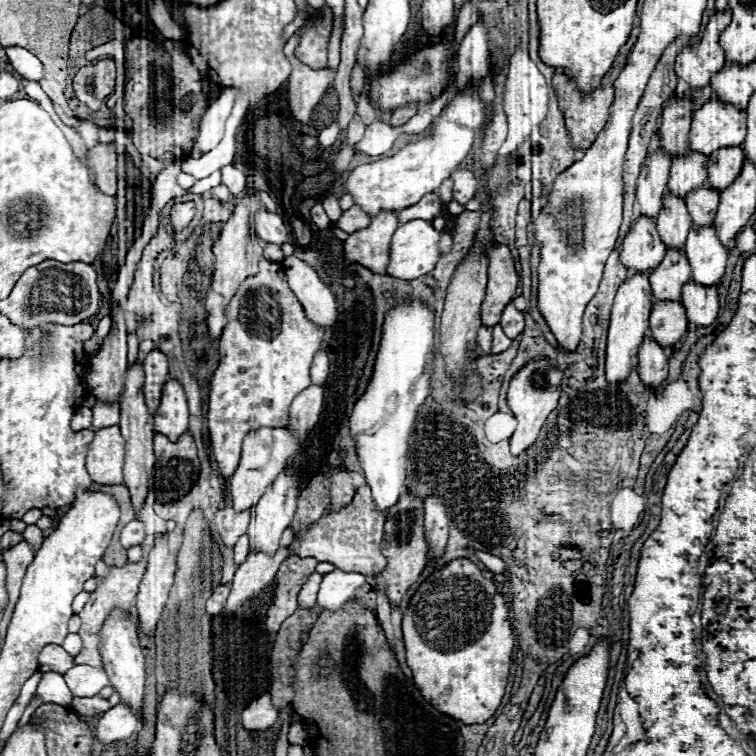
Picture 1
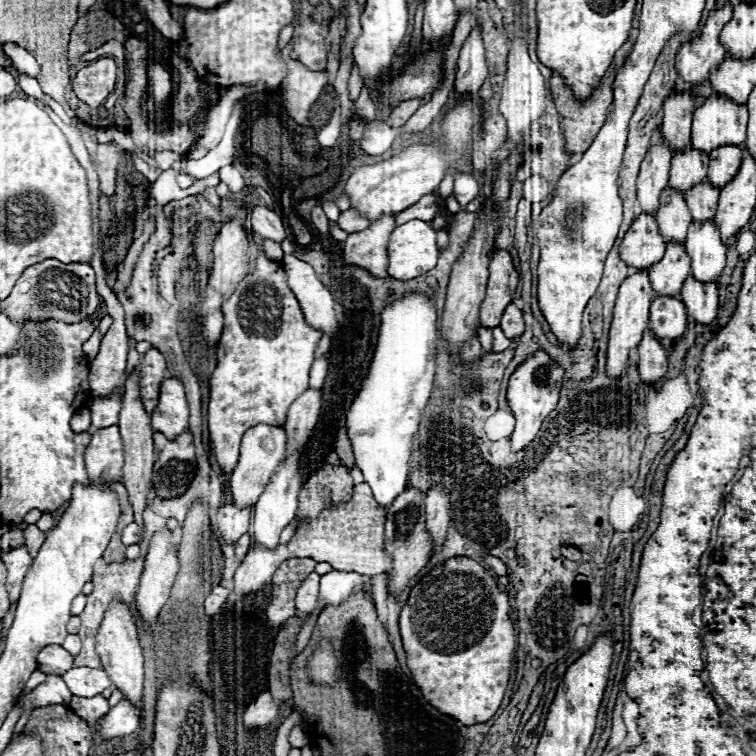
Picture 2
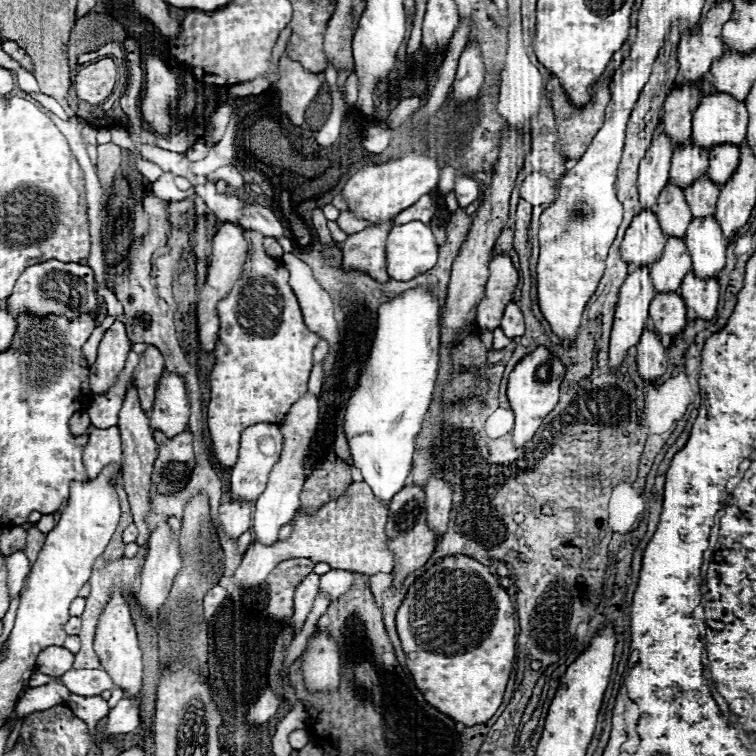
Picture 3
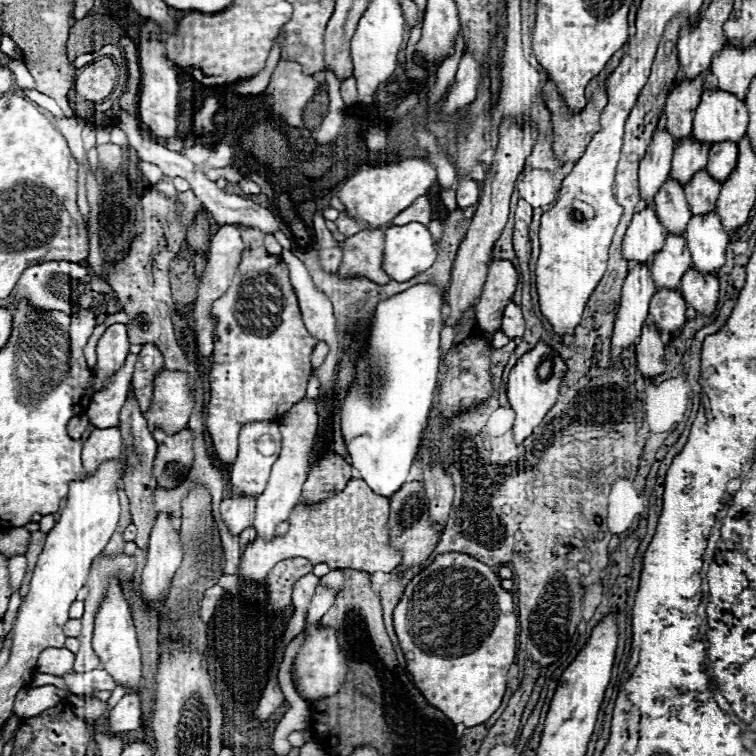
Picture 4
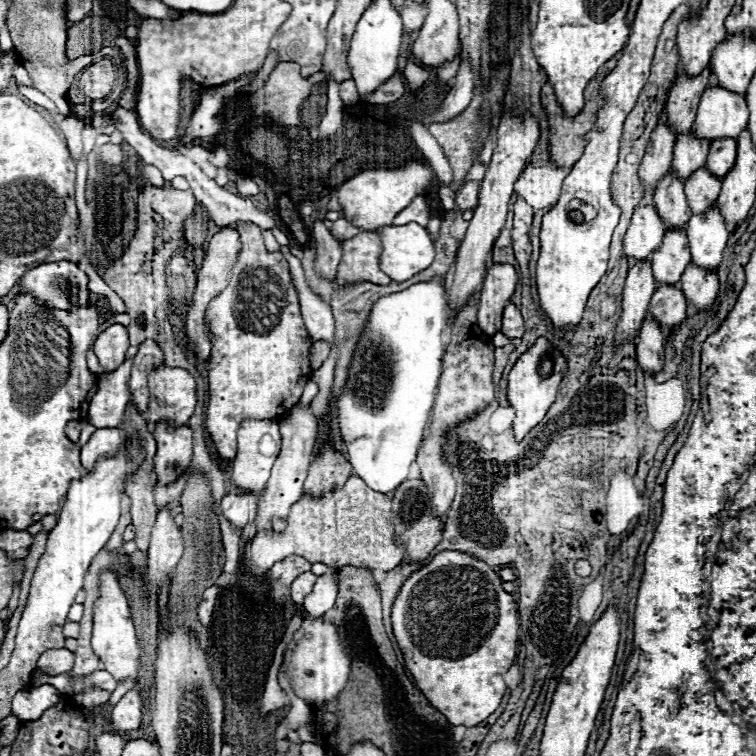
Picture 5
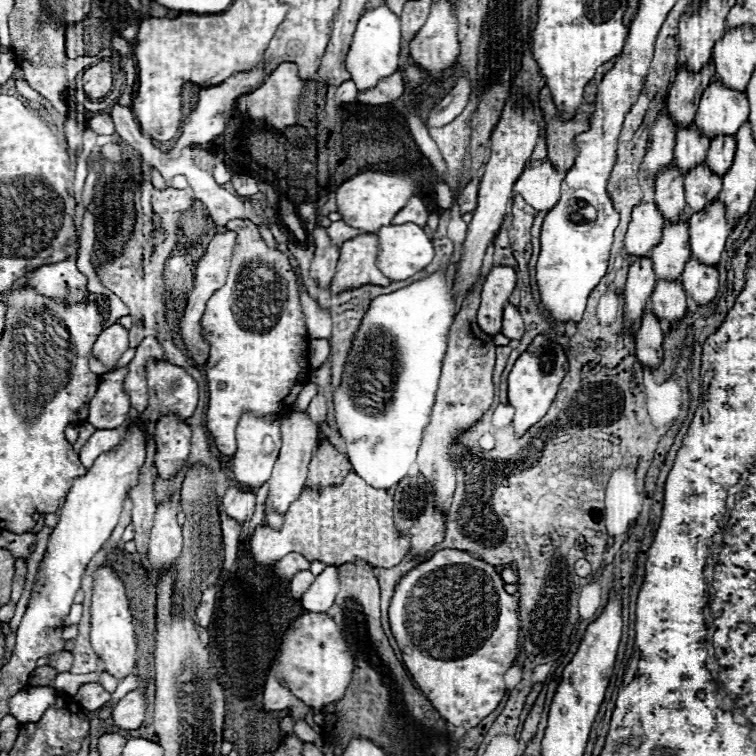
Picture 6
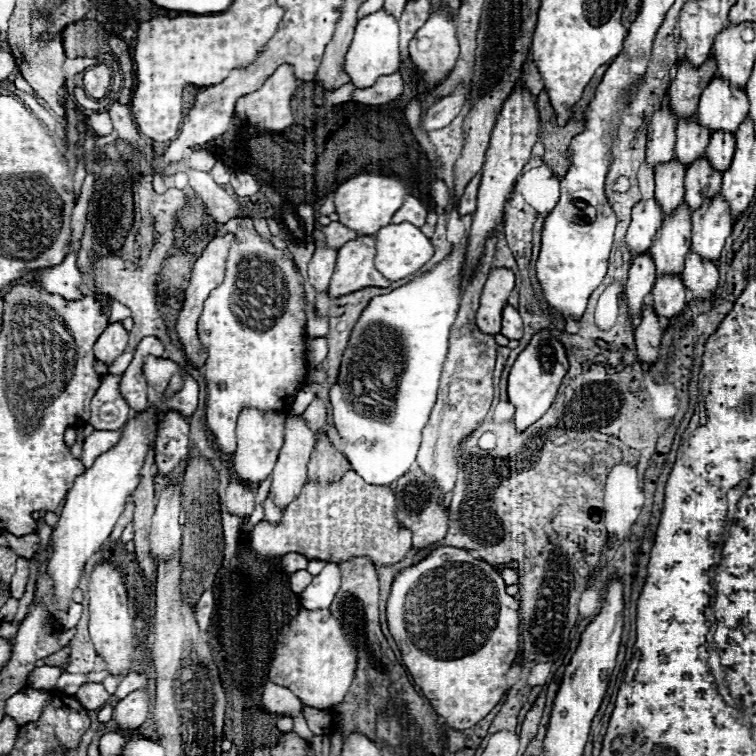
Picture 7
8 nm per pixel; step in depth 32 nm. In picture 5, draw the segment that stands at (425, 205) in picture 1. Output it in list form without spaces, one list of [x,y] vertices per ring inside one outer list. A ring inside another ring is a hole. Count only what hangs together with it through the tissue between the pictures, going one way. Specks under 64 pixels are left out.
[[[422,196],[414,198],[408,208],[404,208],[402,212],[396,214],[394,218],[394,224],[408,224],[408,222],[416,222],[416,224],[428,224],[428,218],[430,218],[430,210],[428,210],[428,204]]]

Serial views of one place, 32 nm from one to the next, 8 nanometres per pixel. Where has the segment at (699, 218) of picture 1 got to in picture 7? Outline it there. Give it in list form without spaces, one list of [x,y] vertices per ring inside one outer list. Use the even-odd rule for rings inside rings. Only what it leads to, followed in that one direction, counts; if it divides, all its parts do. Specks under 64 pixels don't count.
[[[706,156],[690,164],[686,170],[686,202],[692,210],[700,208],[706,198],[712,198],[722,186],[722,172],[714,170]]]

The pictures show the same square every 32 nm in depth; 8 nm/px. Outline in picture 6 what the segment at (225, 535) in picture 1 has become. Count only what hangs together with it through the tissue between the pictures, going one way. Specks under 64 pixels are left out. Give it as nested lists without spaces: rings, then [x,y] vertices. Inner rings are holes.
[[[232,484],[224,498],[222,498],[222,506],[224,506],[224,512],[232,518],[236,518],[238,522],[246,522],[252,518],[254,514],[254,504],[256,504],[256,494],[246,490],[246,488],[240,488],[238,484]]]

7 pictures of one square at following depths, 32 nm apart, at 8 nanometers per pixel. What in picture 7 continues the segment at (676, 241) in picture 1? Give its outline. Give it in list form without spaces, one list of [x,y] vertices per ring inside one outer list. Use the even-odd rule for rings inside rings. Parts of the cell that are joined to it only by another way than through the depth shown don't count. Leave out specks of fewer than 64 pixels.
[[[676,158],[668,164],[656,164],[656,200],[664,214],[672,214],[684,200],[686,168]]]

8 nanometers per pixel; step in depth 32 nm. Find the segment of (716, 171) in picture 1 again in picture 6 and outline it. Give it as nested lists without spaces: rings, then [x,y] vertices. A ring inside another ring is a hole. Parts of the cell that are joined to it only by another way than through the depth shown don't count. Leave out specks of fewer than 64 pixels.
[[[714,136],[708,148],[706,162],[716,174],[724,174],[734,160],[736,154],[736,140],[732,136]]]

